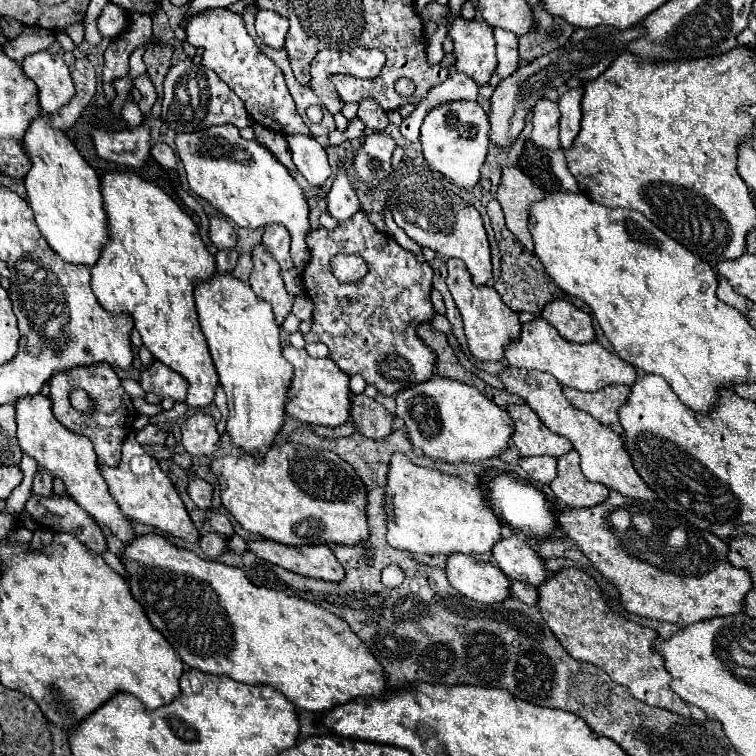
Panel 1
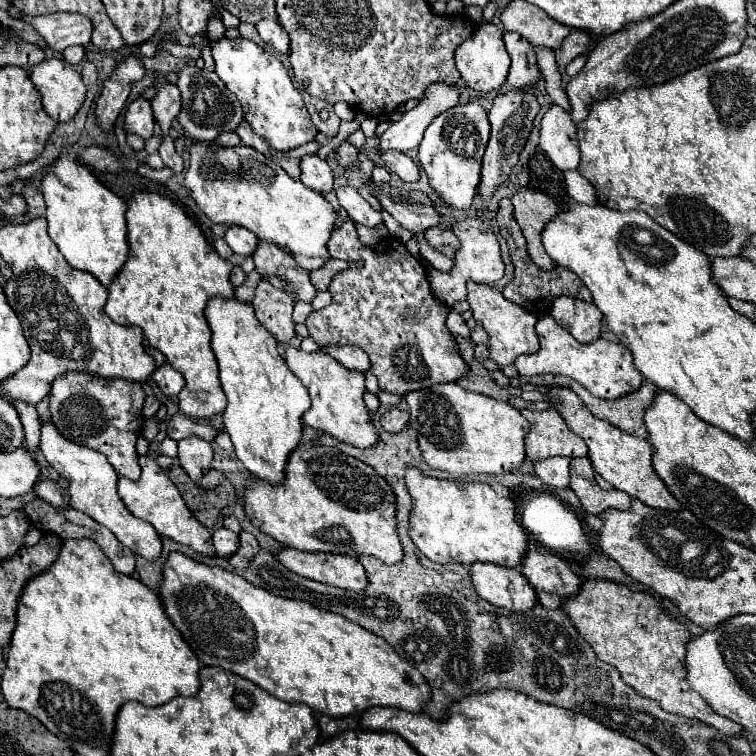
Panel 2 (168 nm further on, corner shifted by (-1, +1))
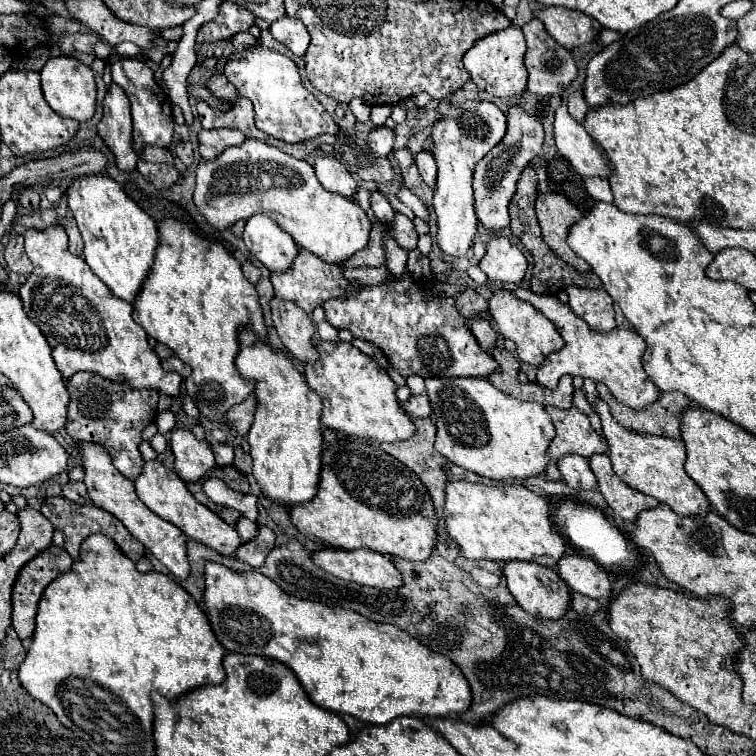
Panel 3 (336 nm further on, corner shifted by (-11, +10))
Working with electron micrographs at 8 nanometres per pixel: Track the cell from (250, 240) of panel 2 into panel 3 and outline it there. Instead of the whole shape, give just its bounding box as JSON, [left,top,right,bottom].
[243,214,299,272]

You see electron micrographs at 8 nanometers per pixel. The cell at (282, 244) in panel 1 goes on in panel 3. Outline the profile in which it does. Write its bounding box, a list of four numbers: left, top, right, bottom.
[271,250,361,314]

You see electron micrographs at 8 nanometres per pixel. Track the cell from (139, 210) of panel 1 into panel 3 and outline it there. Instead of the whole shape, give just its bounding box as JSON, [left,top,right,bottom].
[133,218,267,422]

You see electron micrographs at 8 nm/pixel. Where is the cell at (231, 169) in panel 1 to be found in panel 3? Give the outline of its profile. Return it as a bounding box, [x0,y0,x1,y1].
[193,140,373,264]

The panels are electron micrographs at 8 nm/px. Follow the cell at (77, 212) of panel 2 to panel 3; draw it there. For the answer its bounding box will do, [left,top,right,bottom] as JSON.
[67,176,159,304]

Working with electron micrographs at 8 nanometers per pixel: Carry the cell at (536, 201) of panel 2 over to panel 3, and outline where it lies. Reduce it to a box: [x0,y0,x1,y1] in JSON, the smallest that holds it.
[535,194,591,274]

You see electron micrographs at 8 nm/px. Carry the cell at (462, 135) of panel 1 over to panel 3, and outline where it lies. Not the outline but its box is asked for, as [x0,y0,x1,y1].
[433,102,507,256]

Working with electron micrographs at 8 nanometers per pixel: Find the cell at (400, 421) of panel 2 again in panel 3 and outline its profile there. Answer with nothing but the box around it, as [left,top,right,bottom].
[403,394,433,418]

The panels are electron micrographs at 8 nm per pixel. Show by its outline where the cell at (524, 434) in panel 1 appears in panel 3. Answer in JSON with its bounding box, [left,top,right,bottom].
[545,408,609,460]

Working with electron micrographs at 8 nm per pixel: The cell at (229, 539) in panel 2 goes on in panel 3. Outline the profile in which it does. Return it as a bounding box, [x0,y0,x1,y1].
[237,518,257,542]

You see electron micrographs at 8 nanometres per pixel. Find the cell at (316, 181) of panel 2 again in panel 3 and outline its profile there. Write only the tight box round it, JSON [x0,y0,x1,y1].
[315,156,357,198]

